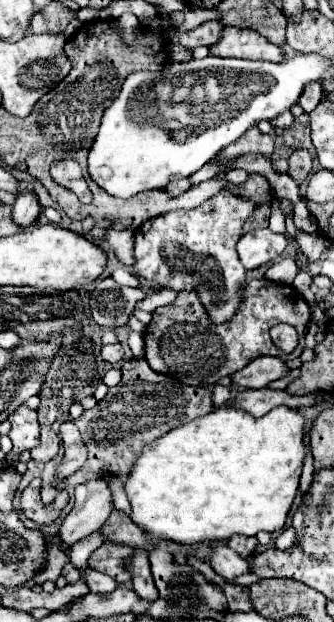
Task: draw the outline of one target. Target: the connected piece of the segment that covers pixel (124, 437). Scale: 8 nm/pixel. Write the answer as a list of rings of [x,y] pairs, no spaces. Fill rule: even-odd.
[[[128,360],[122,364],[120,384],[110,388],[92,410],[84,410],[84,414],[74,420],[88,448],[88,460],[72,476],[56,480],[56,486],[68,490],[68,494],[74,494],[76,484],[102,478],[104,474],[122,476],[132,468],[146,442],[152,442],[168,430],[204,416],[210,410],[214,410],[210,388],[186,386],[180,382],[166,386],[166,376],[150,370],[146,360]]]

